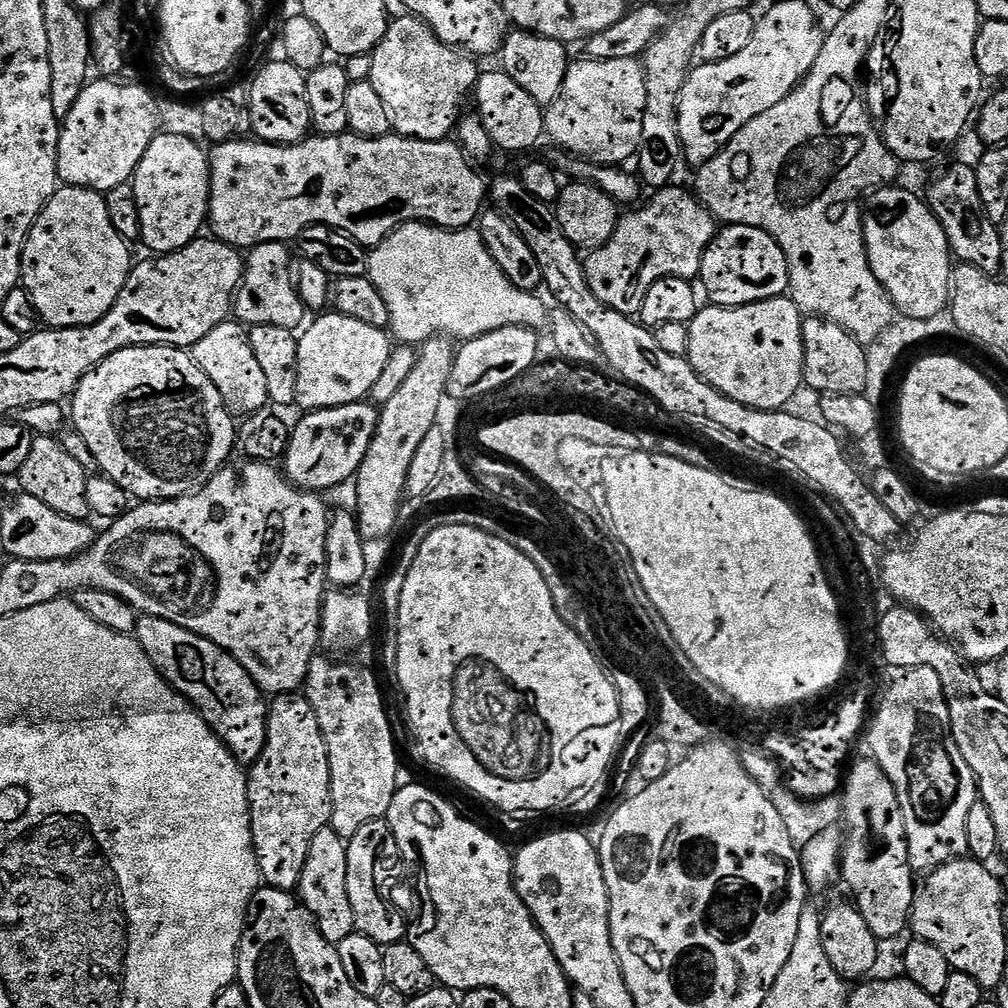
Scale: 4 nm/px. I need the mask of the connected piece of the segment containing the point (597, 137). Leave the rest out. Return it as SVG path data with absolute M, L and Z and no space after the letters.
M618 58L614 61L582 60L569 63L568 73L564 79L562 90L553 104L547 105L544 127L547 135L560 148L565 148L576 158L583 158L593 164L620 166L637 155L642 130L640 123L646 110L646 78L644 65L639 59Z

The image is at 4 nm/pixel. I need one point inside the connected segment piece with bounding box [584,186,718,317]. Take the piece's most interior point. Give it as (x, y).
(669, 237)

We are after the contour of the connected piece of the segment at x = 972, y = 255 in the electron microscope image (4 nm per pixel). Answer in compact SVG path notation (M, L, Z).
M970 163L956 164L948 168L928 188L926 203L946 230L948 247L961 264L978 266L987 276L996 276L1005 267L1002 262L1002 238L1000 228L984 213L982 194L978 194L976 169Z

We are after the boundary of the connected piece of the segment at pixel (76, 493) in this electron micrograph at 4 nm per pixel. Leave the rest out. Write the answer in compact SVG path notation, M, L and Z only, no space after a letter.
M37 435L34 446L18 474L19 491L30 498L38 498L50 510L58 510L66 518L88 520L92 516L90 502L86 502L86 482L89 473L60 444L55 435Z

